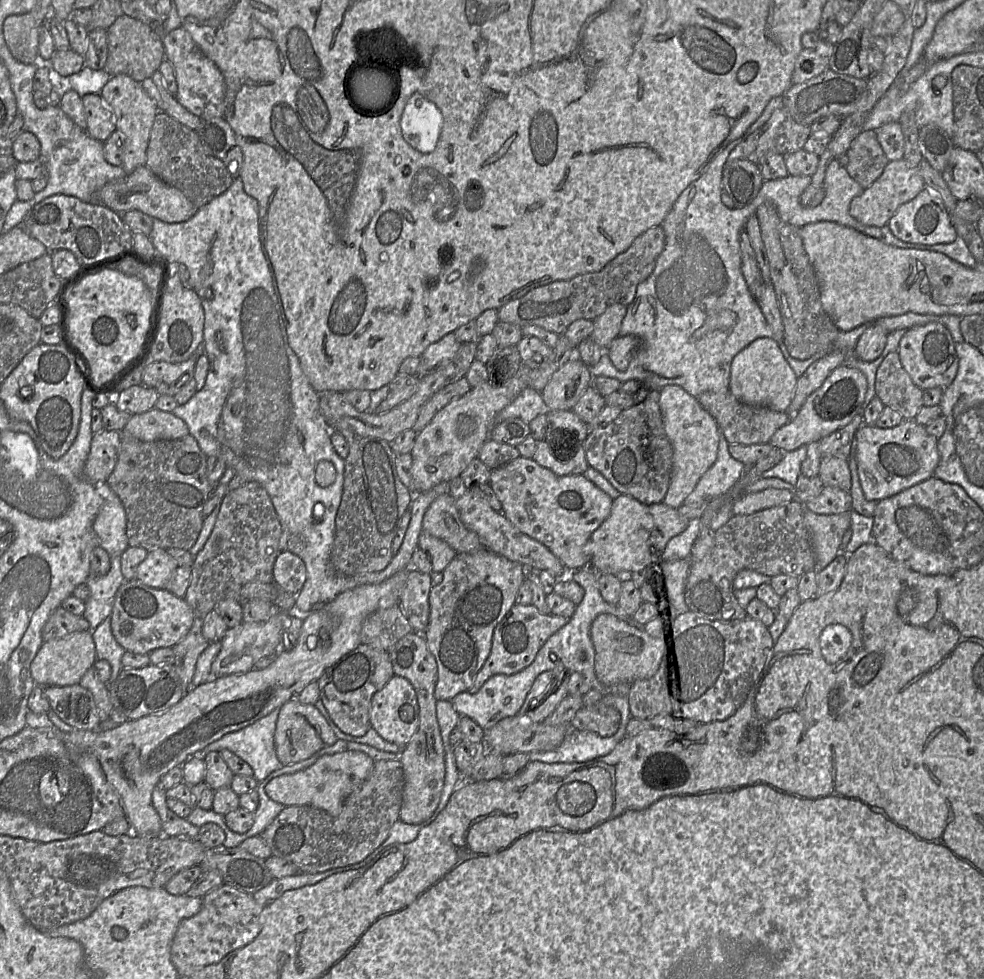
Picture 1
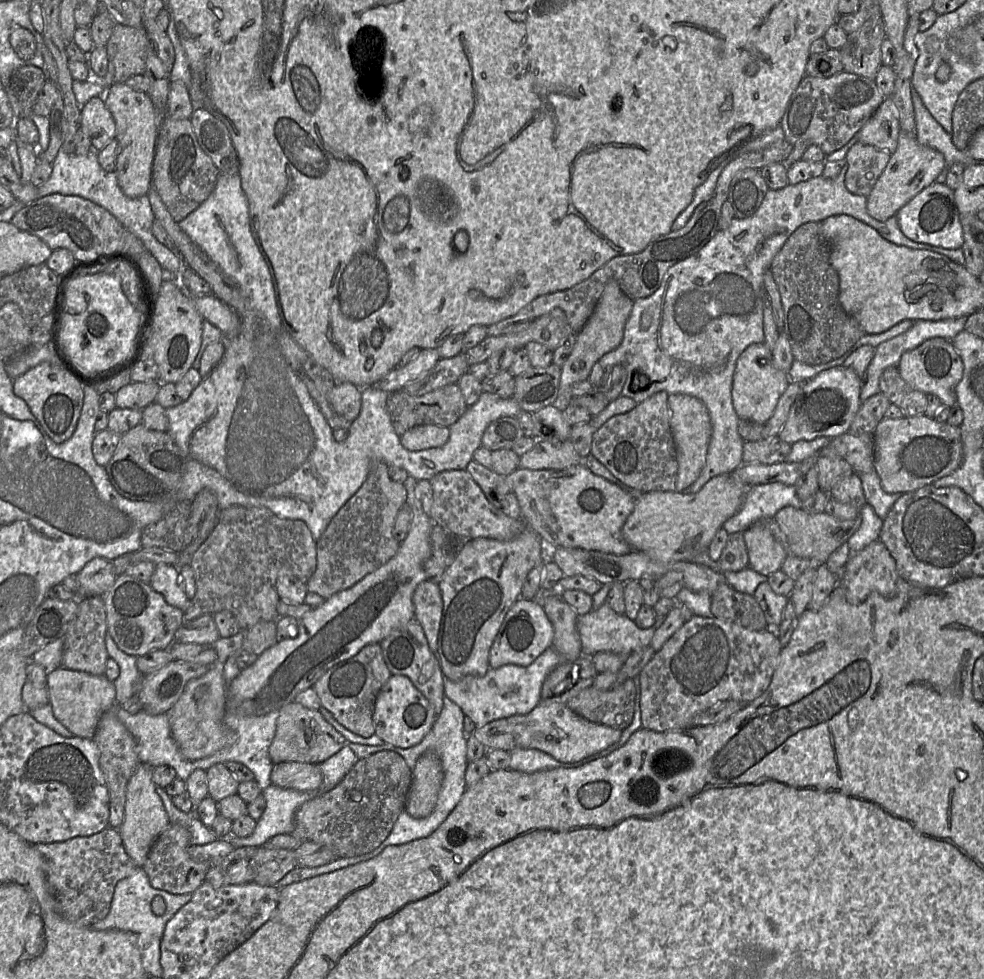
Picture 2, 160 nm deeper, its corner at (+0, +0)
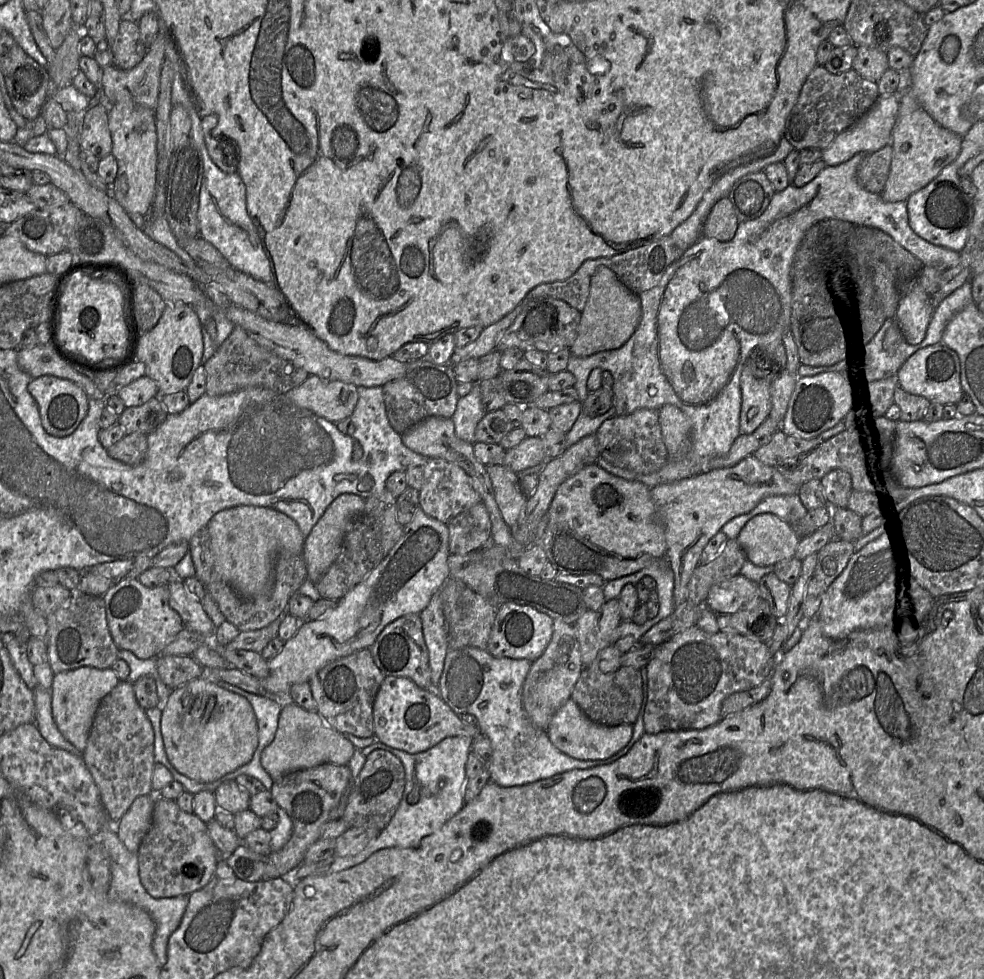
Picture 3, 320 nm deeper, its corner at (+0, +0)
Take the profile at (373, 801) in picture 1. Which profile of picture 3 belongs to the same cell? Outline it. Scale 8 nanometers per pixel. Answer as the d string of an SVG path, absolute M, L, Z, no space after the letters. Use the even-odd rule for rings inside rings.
M375 749L352 781L347 806L341 817L350 828L375 828L382 831L395 814L405 788L405 770L399 758L391 752Z

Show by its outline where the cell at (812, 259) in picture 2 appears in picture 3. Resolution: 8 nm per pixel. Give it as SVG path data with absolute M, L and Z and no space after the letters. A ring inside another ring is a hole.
M820 222L814 224L805 233L794 256L791 269L792 282L792 313L790 332L797 346L801 365L810 367L828 367L842 360L848 360L856 355L865 355L866 349L873 343L881 332L881 328L895 318L899 303L905 288L919 274L923 267L922 261L903 248L891 236L885 232L859 224L847 222Z

